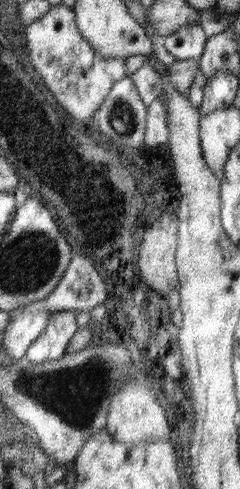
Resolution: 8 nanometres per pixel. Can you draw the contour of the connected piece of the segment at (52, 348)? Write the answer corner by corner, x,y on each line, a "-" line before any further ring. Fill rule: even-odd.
54,311
47,330
40,334
25,357
31,364
59,360
67,354
67,347
79,329
77,313

